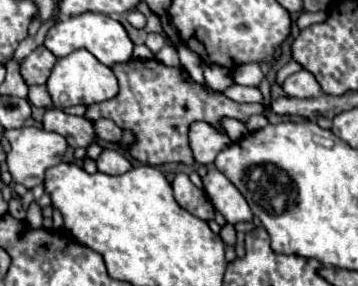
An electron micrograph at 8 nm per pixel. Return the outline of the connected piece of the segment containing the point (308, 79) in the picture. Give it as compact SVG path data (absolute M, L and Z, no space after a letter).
M298 71L298 73L292 73L284 85L282 85L284 93L288 97L296 97L296 99L314 99L316 95L322 95L322 89L320 85L316 83L314 75L308 73L308 71Z

